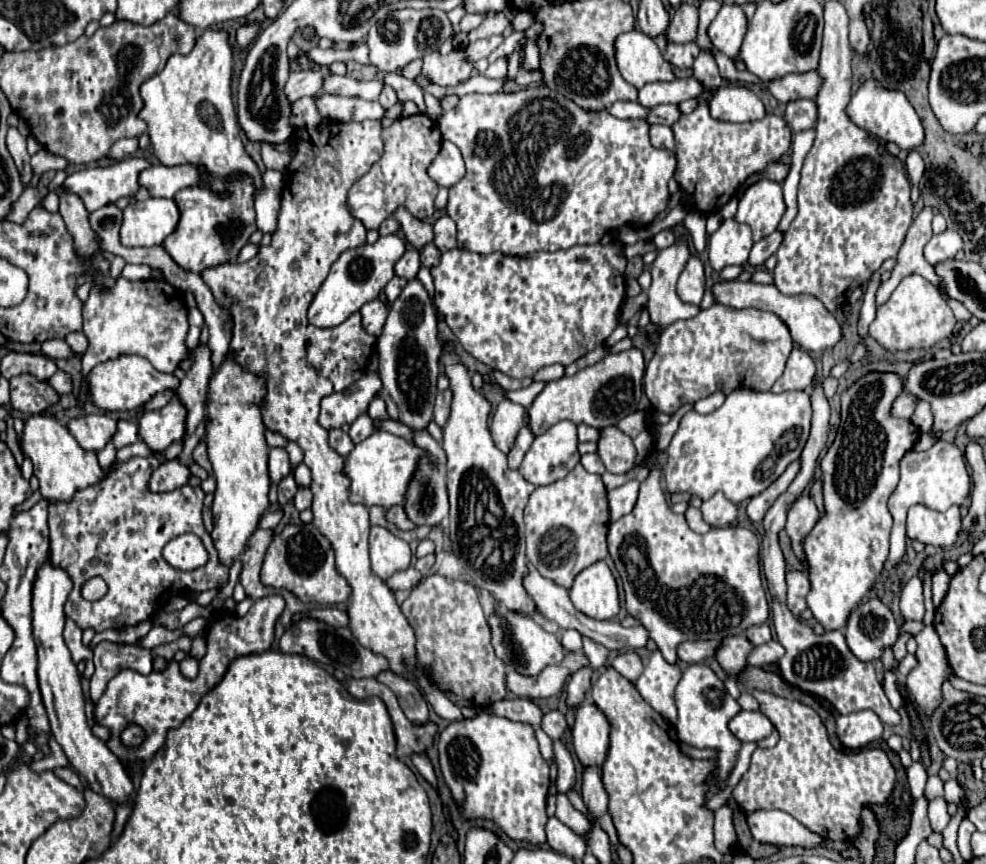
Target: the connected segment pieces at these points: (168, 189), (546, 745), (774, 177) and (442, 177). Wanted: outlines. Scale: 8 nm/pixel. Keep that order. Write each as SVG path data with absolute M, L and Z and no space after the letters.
M150 165L140 173L140 187L148 189L150 197L166 197L172 199L180 189L194 187L198 183L200 171L192 165Z
M536 729L536 737L538 737L538 743L540 743L540 753L542 753L542 757L548 761L548 765L552 765L552 763L554 763L552 739L550 739L542 729Z
M770 163L768 167L766 167L766 171L762 171L762 175L766 177L766 179L770 179L770 181L778 181L778 183L782 183L784 181L784 177L788 175L788 165L782 165L782 163Z
M444 141L438 157L432 161L432 165L428 169L428 175L440 187L452 187L454 183L458 183L464 177L464 173L466 173L466 167L464 167L460 149L454 143Z

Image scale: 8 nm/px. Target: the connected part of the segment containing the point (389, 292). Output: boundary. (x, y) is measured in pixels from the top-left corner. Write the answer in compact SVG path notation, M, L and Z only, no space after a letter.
M394 277L388 285L386 285L386 289L384 289L384 295L386 295L386 301L388 303L394 303L396 301L396 297L400 295L400 291L406 287L406 279L400 279L400 277Z

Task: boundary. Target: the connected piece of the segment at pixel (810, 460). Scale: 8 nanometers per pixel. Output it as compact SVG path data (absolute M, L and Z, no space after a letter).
M814 379L812 383L812 431L808 437L808 443L800 455L800 469L798 469L798 477L794 477L794 481L790 483L790 489L786 489L786 493L782 493L778 497L778 501L774 501L774 505L770 507L770 511L766 513L762 527L766 531L766 537L762 541L764 553L762 553L762 567L764 567L764 575L768 581L768 591L770 591L770 599L772 599L772 619L774 619L774 631L776 631L776 641L786 649L786 653L780 657L778 667L782 671L782 677L786 683L798 687L804 693L816 695L826 699L840 715L848 715L854 711L862 711L862 709L870 709L874 711L882 723L888 725L898 725L900 723L900 715L890 707L888 697L884 695L882 685L876 679L876 671L872 663L864 663L858 661L852 651L848 649L846 641L844 641L844 633L842 631L826 631L824 635L814 635L812 627L808 627L806 623L802 623L798 617L794 617L790 613L790 609L786 607L786 581L784 581L784 555L778 543L778 533L784 529L786 523L786 513L788 507L804 493L806 485L812 481L814 469L818 465L818 457L820 451L826 445L826 437L828 437L828 419L830 419L830 405L828 399L822 391L822 385L818 385L818 381Z

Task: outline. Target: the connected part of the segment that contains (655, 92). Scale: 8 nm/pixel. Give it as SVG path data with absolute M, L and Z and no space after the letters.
M674 79L674 81L656 81L650 85L644 85L642 89L638 89L638 103L642 107L654 107L658 103L670 103L670 105L678 105L680 101L686 99L694 99L704 91L704 87L694 79Z

